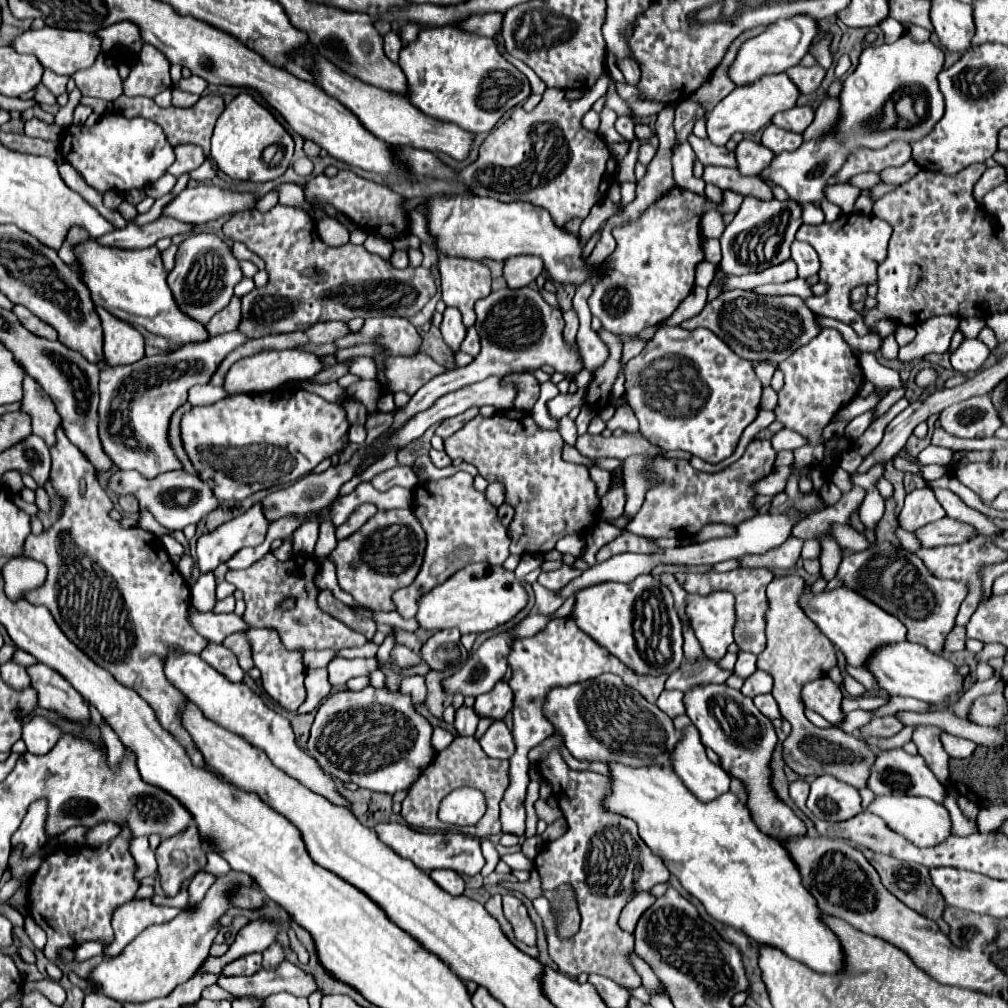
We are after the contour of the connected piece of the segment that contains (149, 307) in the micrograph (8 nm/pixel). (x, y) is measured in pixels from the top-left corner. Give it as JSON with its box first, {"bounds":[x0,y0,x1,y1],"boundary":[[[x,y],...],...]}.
{"bounds":[75,238,209,344],"boundary":[[[95,238],[75,246],[75,264],[81,262],[81,280],[91,292],[95,306],[105,308],[113,316],[147,328],[151,334],[163,336],[177,344],[203,342],[209,338],[203,324],[187,318],[175,304],[167,286],[167,272],[161,262],[161,254],[155,246],[149,250],[109,250],[109,246],[97,246]]]}

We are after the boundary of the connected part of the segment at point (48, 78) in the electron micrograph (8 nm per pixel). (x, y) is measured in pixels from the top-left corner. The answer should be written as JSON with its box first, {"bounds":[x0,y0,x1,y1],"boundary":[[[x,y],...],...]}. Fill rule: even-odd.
{"bounds":[43,70,69,96],"boundary":[[[45,70],[45,74],[43,74],[43,84],[45,84],[55,96],[59,96],[59,94],[65,92],[67,80],[69,80],[67,76],[57,76],[57,74],[53,74],[51,70]]]}

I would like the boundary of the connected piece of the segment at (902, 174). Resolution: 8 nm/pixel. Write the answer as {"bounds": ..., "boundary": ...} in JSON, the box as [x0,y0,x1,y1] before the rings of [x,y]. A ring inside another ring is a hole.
{"bounds":[881,160,921,184],"boundary":[[[909,160],[907,164],[903,164],[903,166],[899,166],[899,168],[883,170],[883,172],[881,172],[881,178],[883,178],[885,184],[903,184],[903,182],[907,182],[909,178],[913,178],[913,174],[917,174],[919,170],[921,170],[921,168],[919,168],[913,160]]]}

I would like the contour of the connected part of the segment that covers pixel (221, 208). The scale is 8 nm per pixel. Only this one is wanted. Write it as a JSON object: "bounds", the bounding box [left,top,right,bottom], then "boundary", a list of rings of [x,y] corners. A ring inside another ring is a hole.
{"bounds":[163,186,257,224],"boundary":[[[195,186],[185,188],[163,212],[163,216],[173,216],[181,222],[203,224],[217,220],[221,216],[233,216],[239,212],[253,210],[257,204],[257,194],[231,192],[219,186]]]}

